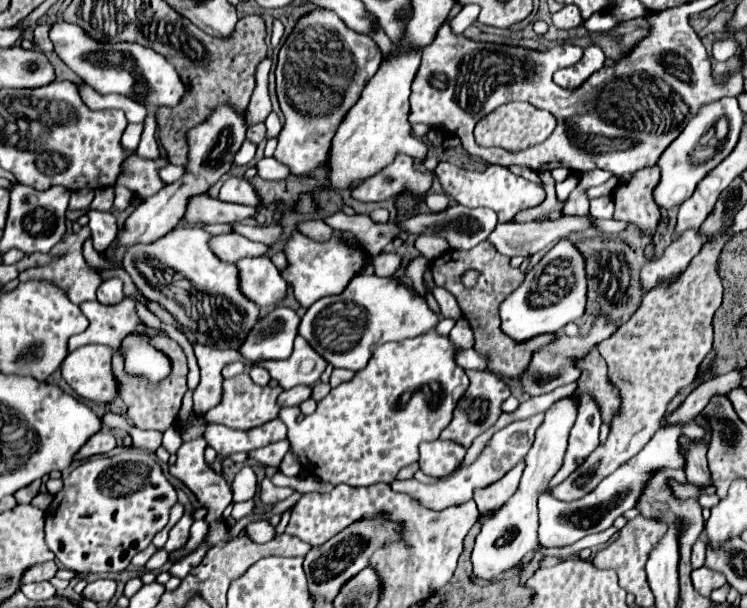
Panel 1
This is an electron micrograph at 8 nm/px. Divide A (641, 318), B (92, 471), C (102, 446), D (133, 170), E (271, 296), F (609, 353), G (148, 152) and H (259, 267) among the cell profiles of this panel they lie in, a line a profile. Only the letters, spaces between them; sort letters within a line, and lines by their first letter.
A F
B
C
D
E H
G

